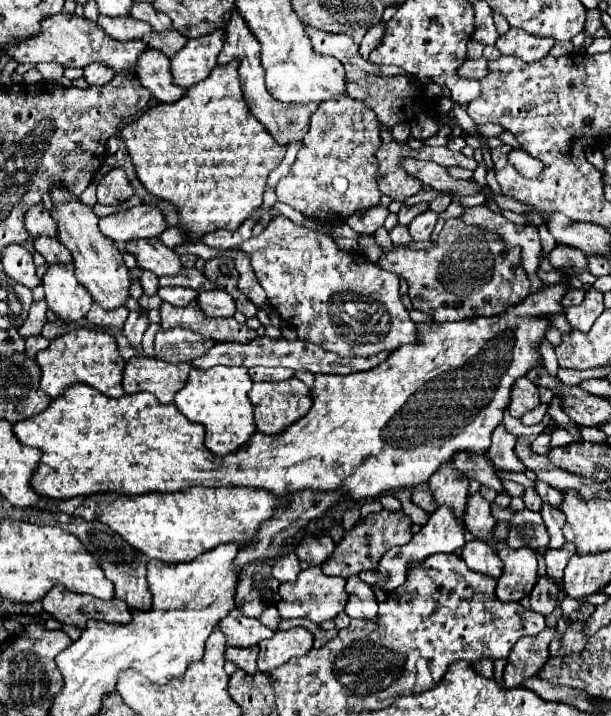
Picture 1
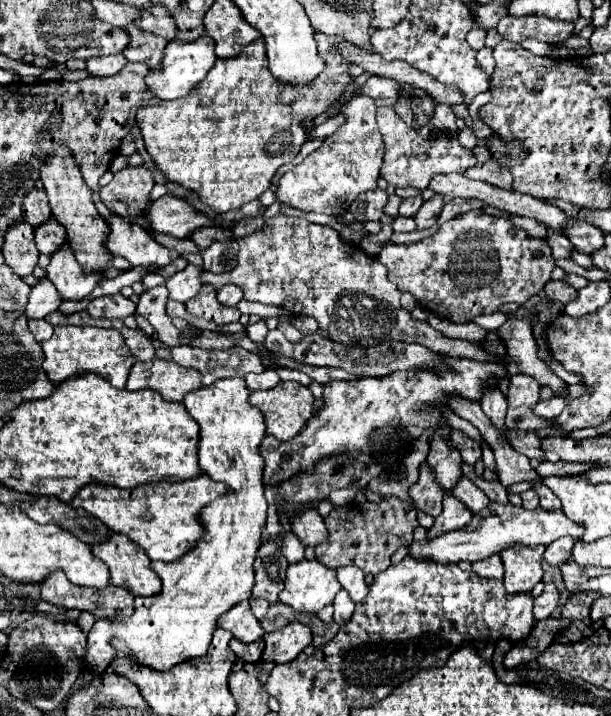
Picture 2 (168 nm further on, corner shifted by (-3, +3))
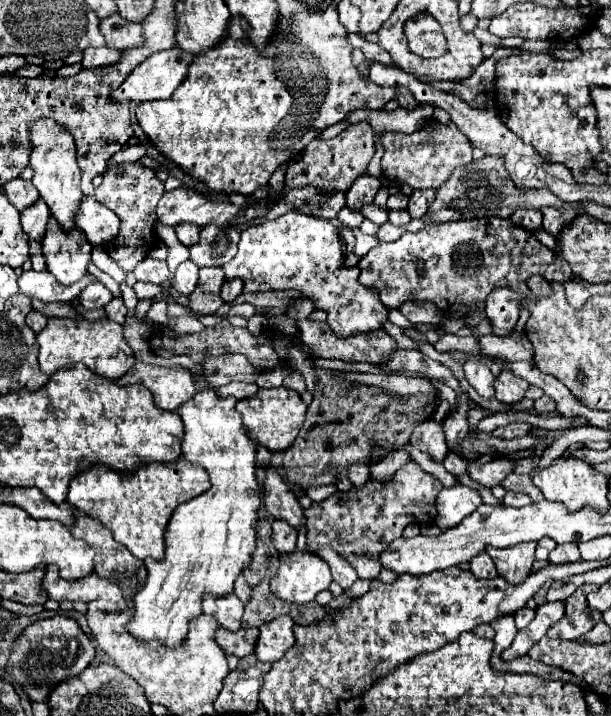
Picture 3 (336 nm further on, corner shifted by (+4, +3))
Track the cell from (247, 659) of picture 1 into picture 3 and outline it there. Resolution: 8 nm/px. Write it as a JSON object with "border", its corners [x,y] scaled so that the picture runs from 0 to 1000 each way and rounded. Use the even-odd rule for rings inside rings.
{"border":[[[357,877],[354,897],[370,913],[396,919],[406,913],[416,913],[416,905],[422,897],[422,880],[419,877],[409,877],[409,880],[396,877],[393,883],[373,883],[367,877]]]}

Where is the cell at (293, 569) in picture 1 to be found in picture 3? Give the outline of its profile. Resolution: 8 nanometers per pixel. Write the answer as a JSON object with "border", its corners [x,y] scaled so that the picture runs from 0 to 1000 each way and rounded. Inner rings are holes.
{"border":[[[462,726],[445,729],[445,757],[455,765],[455,771],[481,771],[484,768],[484,740],[471,735]]]}

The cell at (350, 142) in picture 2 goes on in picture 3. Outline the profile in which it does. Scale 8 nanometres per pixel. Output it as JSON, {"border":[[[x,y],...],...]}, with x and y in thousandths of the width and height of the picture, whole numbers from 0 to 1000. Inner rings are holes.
{"border":[[[592,168],[586,173],[573,173],[566,182],[560,182],[543,196],[511,196],[501,204],[494,221],[471,229],[468,246],[465,246],[465,260],[468,263],[514,260],[527,271],[537,271],[537,274],[550,271],[550,268],[566,268],[583,249],[599,243],[599,235],[615,212],[612,187],[615,184],[606,176],[606,170]]]}

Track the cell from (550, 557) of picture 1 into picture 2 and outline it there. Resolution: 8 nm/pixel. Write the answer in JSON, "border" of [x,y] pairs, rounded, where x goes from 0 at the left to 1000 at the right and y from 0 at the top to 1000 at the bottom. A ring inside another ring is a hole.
{"border":[[[935,749],[915,751],[915,754],[902,757],[902,763],[895,763],[889,779],[892,779],[899,788],[915,791],[915,788],[921,788],[921,785],[935,777],[935,765],[938,765],[938,760],[941,760],[941,754],[938,754]]]}

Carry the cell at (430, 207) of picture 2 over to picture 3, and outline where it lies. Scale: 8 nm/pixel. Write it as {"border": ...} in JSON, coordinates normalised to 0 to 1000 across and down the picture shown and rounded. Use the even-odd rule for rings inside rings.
{"border":[[[678,265],[668,282],[668,299],[674,304],[691,304],[710,279],[710,265]]]}

